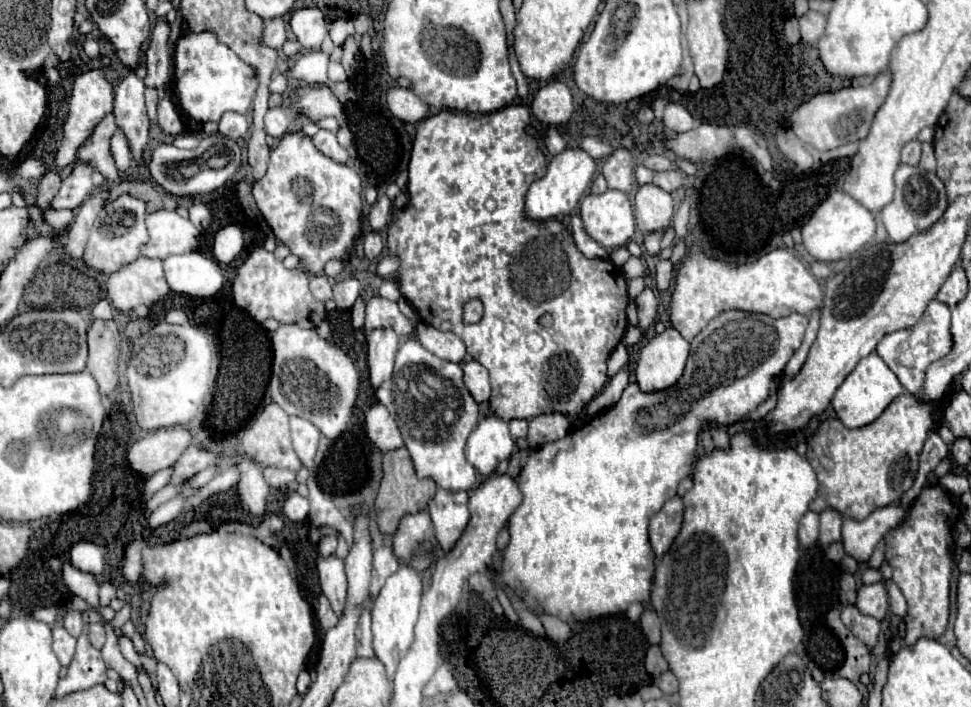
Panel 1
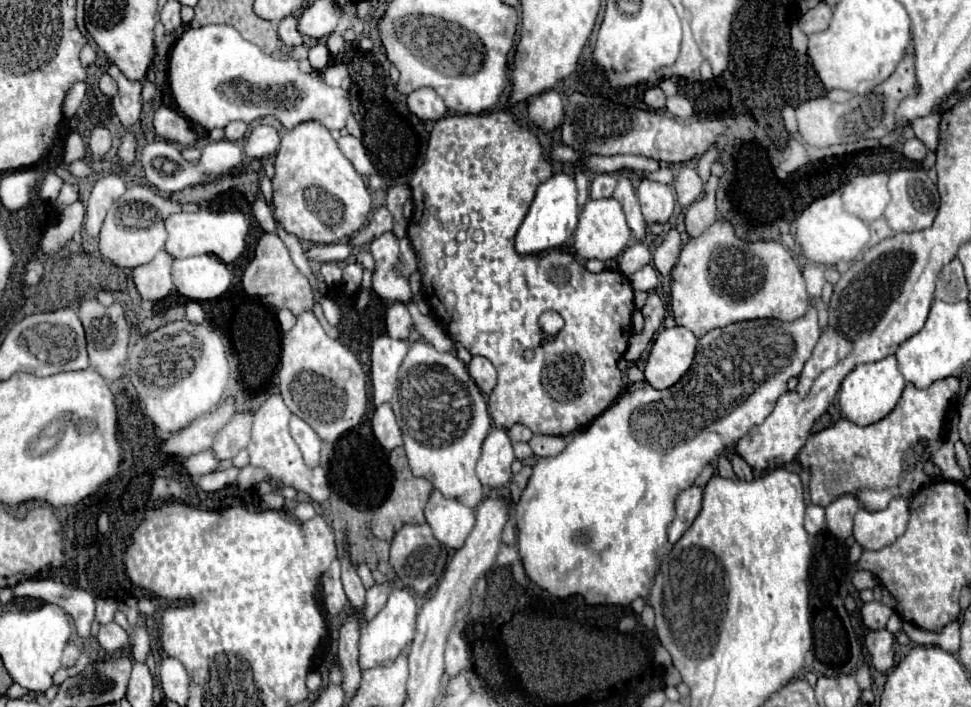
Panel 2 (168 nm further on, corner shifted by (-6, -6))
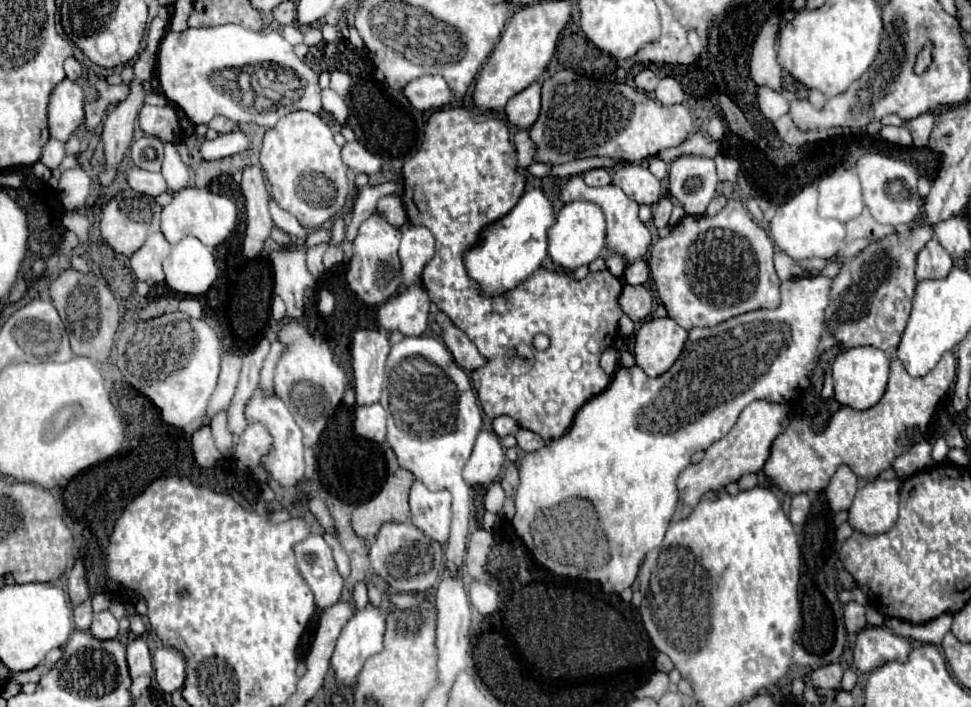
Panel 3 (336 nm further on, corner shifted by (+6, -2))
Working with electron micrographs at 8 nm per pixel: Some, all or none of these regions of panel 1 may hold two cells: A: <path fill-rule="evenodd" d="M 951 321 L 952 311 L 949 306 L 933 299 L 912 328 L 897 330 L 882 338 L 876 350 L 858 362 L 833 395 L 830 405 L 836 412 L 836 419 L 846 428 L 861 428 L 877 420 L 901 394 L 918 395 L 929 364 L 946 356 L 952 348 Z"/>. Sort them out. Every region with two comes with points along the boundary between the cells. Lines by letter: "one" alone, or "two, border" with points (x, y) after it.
A: two, border (874, 350), (891, 371), (906, 392)

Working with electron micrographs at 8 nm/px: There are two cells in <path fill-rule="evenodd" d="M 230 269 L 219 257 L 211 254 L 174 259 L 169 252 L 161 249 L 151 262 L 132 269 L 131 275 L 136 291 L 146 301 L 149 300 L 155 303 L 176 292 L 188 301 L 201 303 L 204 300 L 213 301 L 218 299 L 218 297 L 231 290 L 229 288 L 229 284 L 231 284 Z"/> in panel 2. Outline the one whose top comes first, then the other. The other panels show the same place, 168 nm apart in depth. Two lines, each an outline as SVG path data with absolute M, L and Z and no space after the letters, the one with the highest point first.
M161 249L151 262L131 270L136 291L144 300L155 303L175 292L172 282L173 261L173 256Z
M211 254L174 259L172 282L175 292L188 301L199 303L218 299L231 290L230 269L219 257Z

